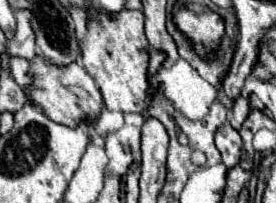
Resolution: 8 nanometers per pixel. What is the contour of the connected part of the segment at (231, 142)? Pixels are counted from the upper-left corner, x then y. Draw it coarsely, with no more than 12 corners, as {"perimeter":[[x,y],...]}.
{"perimeter":[[227,122],[215,134],[223,164],[233,168],[241,158],[243,140]]}

